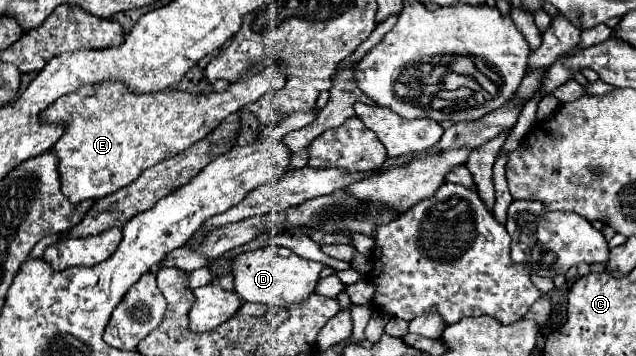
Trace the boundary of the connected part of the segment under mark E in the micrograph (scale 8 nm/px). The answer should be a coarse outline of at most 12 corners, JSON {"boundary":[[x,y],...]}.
{"boundary":[[268,65],[226,93],[82,87],[40,115],[60,191],[98,201],[282,89]]}

